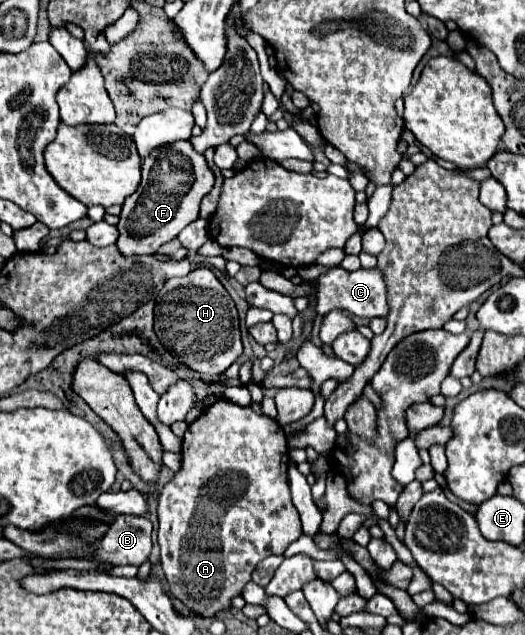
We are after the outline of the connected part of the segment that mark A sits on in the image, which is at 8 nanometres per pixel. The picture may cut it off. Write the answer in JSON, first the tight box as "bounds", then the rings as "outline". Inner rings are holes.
{"bounds":[159,400,301,618],"outline":[[[217,400],[211,408],[207,408],[185,432],[183,436],[183,464],[181,470],[175,474],[175,478],[163,488],[161,496],[159,496],[159,546],[161,546],[161,566],[167,578],[167,588],[169,592],[181,600],[189,610],[193,610],[197,616],[201,618],[215,618],[217,612],[221,610],[229,610],[231,608],[231,600],[235,596],[241,594],[243,586],[251,580],[251,572],[255,570],[255,566],[271,556],[271,554],[283,554],[285,548],[297,540],[301,536],[301,518],[297,508],[293,506],[291,500],[291,490],[289,490],[289,480],[287,480],[287,466],[289,466],[289,448],[287,448],[287,436],[285,430],[277,424],[277,420],[265,416],[265,414],[257,414],[253,412],[249,406],[241,408],[229,400]]]}

